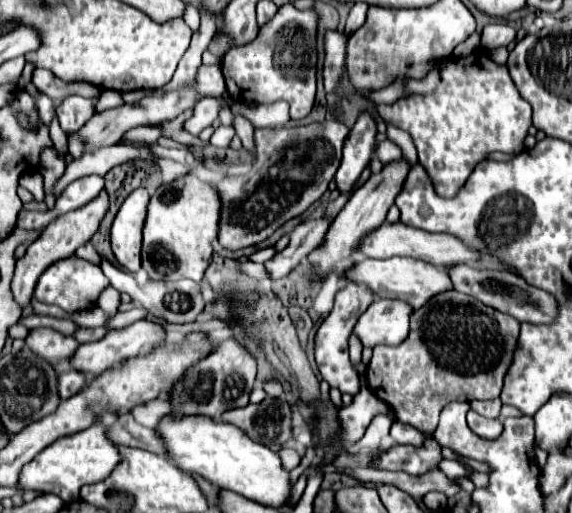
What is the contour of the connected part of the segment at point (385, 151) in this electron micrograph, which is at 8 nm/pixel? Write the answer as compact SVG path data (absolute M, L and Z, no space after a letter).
M382 141L378 143L378 149L376 149L376 157L382 161L382 165L388 165L392 161L398 161L402 159L402 153L400 153L400 147L394 145L392 141Z

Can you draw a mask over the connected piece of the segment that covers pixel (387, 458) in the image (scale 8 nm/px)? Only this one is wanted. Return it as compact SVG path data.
M426 439L426 443L416 449L410 445L396 445L388 449L384 455L376 459L376 469L390 469L390 471L406 471L410 475L422 475L432 467L438 467L440 445L434 439Z

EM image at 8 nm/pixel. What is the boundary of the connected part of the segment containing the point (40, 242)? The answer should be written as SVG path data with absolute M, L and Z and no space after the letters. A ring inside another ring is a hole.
M102 191L94 201L80 207L78 211L70 211L70 213L58 217L54 223L50 223L40 233L40 237L34 243L30 243L26 255L16 261L16 271L14 271L14 279L12 279L12 297L22 309L30 305L36 281L44 273L44 269L48 269L48 265L52 265L54 261L60 261L64 257L74 255L74 251L78 247L88 243L92 239L92 235L98 231L98 225L100 225L102 217L104 217L106 209L108 209L108 195L106 195L106 191Z

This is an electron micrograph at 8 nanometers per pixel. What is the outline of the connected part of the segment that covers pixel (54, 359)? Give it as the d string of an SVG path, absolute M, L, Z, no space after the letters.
M32 329L25 339L30 351L34 351L38 357L44 357L48 363L60 363L68 359L78 347L76 339L66 337L52 329Z

